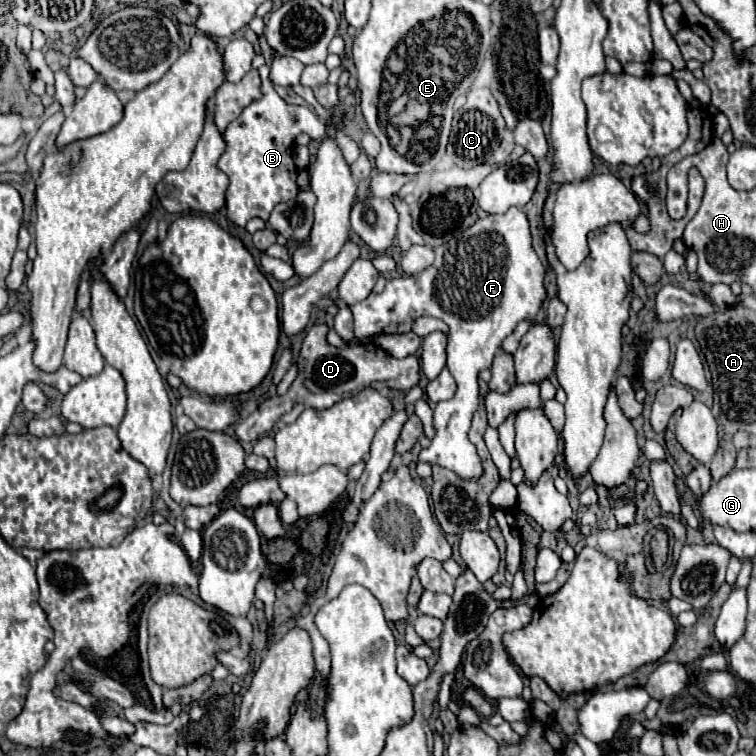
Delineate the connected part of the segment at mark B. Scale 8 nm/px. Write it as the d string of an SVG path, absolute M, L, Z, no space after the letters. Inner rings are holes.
M261 67L259 75L263 97L245 107L237 121L229 123L227 131L223 133L225 151L217 163L217 167L229 177L227 217L239 227L245 227L245 223L253 217L267 221L277 203L289 201L299 193L295 185L297 167L293 163L295 135L306 133L316 141L327 137L327 127L313 111L307 107L289 105L275 93L269 79L269 67Z

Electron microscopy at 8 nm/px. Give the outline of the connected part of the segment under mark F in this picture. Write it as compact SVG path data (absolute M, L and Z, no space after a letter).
M511 207L503 215L483 215L475 225L471 225L459 237L453 237L445 245L435 249L435 261L431 267L415 277L393 277L387 281L381 293L371 293L365 301L349 305L355 319L355 337L367 339L381 333L407 333L419 317L437 317L445 321L451 329L447 341L447 367L457 381L457 393L449 401L439 401L435 405L435 427L437 435L429 449L421 449L419 461L437 463L465 481L477 481L483 473L477 449L467 439L467 431L473 413L479 407L479 385L477 375L481 369L491 367L495 353L501 349L501 341L513 333L521 321L533 321L543 299L545 299L545 267L531 247L531 231L525 213Z

